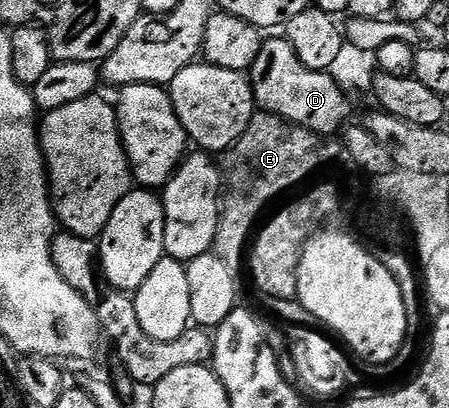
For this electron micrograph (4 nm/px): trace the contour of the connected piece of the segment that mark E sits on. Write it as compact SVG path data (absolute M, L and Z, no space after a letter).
M253 115L246 133L233 147L223 152L221 159L224 160L219 160L218 163L222 176L222 206L215 255L222 257L222 261L226 261L226 265L233 269L239 268L243 259L245 262L246 248L257 226L256 218L259 217L260 210L271 199L278 198L283 191L290 190L295 183L302 182L311 171L318 170L323 163L332 163L343 155L345 158L345 144L343 147L338 140L336 137L325 138L277 115Z

